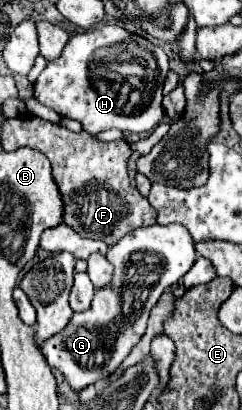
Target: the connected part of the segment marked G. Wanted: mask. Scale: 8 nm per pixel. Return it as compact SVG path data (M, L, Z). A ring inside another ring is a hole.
M181 224L143 226L135 228L135 232L129 232L115 246L111 246L107 260L115 268L111 288L101 288L95 292L89 310L73 314L63 332L39 344L47 364L61 370L75 390L103 380L119 368L135 342L139 342L145 334L149 312L157 304L159 296L177 284L193 266L195 244L187 228Z

